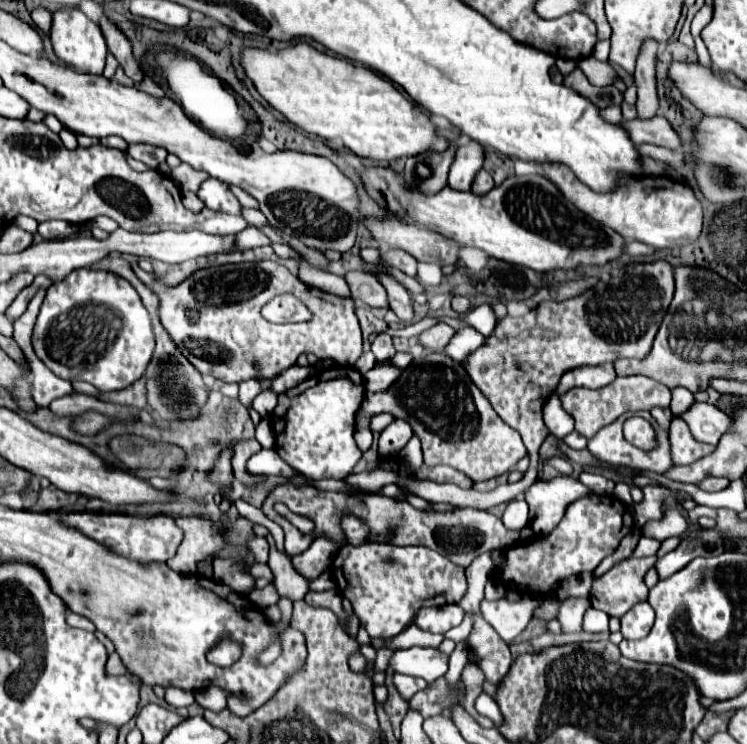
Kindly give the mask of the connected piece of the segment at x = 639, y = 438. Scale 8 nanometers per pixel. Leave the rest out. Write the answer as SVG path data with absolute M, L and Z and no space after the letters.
M631 416L625 422L625 440L629 440L633 446L649 452L653 448L657 448L657 434L655 428L651 426L649 420L641 418L641 416Z

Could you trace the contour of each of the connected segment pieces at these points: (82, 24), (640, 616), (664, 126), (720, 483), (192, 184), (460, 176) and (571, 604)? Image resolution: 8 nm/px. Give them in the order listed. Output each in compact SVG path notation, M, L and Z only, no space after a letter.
M63 8L53 14L51 26L51 44L55 56L75 68L77 72L85 74L103 74L105 58L107 58L107 44L105 38L95 22L91 22L79 8Z
M647 602L635 604L623 618L621 618L621 632L627 640L641 640L649 634L655 620L655 612Z
M653 116L651 120L621 120L621 128L625 128L625 132L629 132L629 136L633 138L635 144L657 144L657 146L665 146L671 150L681 148L681 140L677 136L677 132L671 128L671 124L667 122L667 118L663 116Z
M709 476L709 478L705 478L701 484L699 484L699 488L701 490L711 490L711 492L719 492L719 490L723 490L723 488L727 488L729 486L729 480L725 480L725 478L713 478L713 476Z
M179 164L175 170L171 170L171 178L173 182L181 188L181 190L189 190L189 192L197 192L199 186L209 178L205 172L193 170L189 164Z
M469 140L465 146L461 144L449 172L449 186L455 190L469 190L475 174L481 170L485 160L485 150L481 144Z
M565 598L557 610L557 622L561 624L563 632L579 632L583 614L591 608L587 598Z

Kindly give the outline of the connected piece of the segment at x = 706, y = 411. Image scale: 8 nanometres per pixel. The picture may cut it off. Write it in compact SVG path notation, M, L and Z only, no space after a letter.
M693 402L693 408L689 408L689 412L683 412L679 418L687 422L691 434L699 442L707 442L713 446L729 428L729 416L709 402Z

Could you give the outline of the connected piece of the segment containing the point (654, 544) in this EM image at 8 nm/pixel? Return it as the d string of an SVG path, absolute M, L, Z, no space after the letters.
M641 536L641 540L639 540L637 548L633 550L633 554L631 554L631 556L635 556L635 558L643 558L643 556L657 554L659 546L661 546L661 542L659 542L659 540L655 540L655 538L647 538L647 536Z

